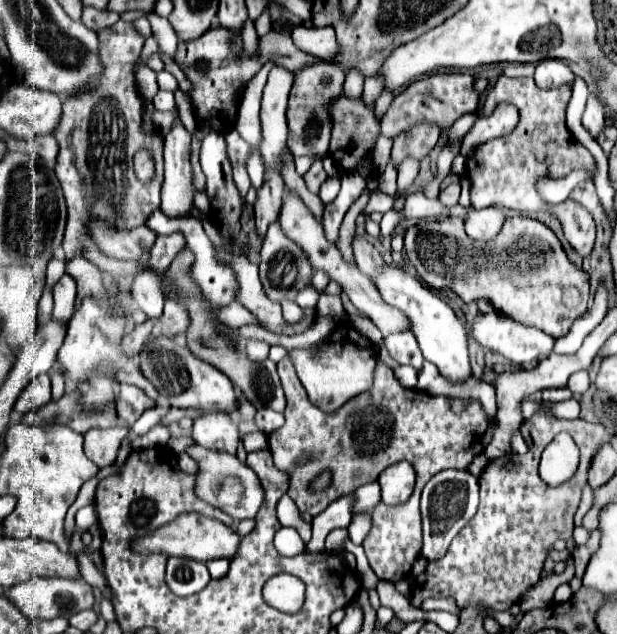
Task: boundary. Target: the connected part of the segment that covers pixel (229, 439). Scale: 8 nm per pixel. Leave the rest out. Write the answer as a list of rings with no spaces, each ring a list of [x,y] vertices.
[[[204,415],[194,419],[192,439],[206,449],[236,455],[240,433],[230,415]]]

